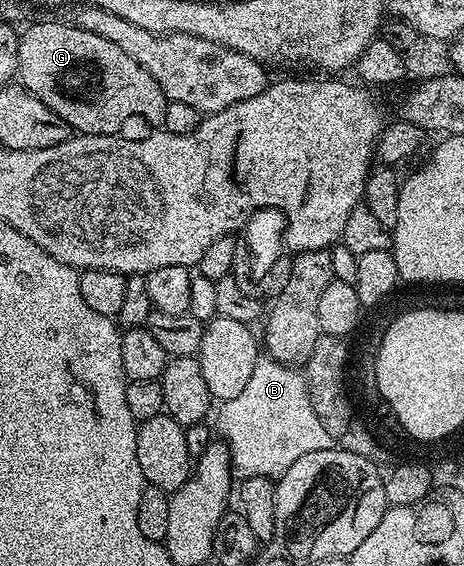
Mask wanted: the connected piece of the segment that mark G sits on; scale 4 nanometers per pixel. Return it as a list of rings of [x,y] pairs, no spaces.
[[[43,20],[40,24],[31,24],[27,29],[22,29],[19,38],[18,83],[41,98],[41,102],[45,102],[45,106],[49,106],[49,110],[53,110],[57,118],[61,118],[72,130],[84,136],[110,136],[118,133],[119,127],[130,116],[140,116],[155,124],[151,126],[162,125],[169,101],[149,70],[133,62],[133,58],[129,58],[129,54],[125,54],[121,46],[113,46],[113,42],[105,42],[105,38],[89,34],[89,30],[74,28],[69,22],[62,23]]]

